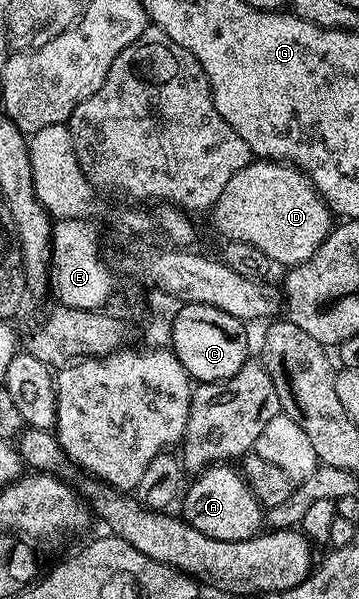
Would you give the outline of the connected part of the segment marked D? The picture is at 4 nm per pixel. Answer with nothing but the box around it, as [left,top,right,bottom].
[212,161,332,269]

